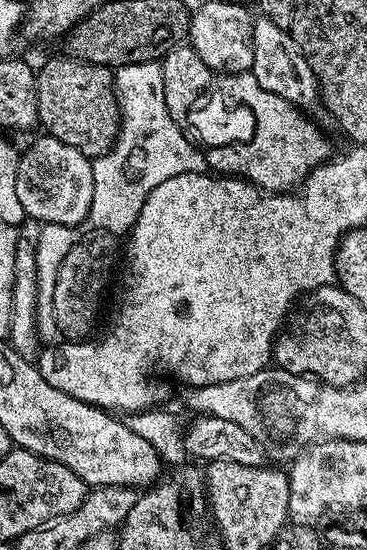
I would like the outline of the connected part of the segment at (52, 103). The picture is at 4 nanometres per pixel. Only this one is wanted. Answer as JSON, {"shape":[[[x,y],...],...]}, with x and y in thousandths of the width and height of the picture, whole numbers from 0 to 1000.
{"shape":[[[169,96],[161,107],[136,107],[98,129],[104,160],[104,218],[120,231],[123,244],[158,251],[183,264],[204,265],[218,278],[243,285],[264,285],[294,278],[322,253],[322,180],[311,173],[311,129],[259,115],[232,115],[226,107],[204,107]]]}

